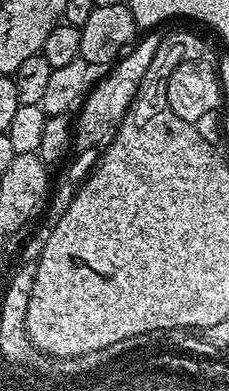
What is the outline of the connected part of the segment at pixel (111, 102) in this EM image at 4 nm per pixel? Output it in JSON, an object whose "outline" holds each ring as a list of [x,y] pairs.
{"outline":[[[159,33],[145,34],[148,35],[145,37],[143,35],[124,55],[121,55],[105,73],[107,75],[97,85],[95,83],[85,95],[73,125],[73,141],[79,149],[103,148],[112,142],[117,134],[126,112],[133,104],[142,79],[146,76],[146,71],[150,68],[155,53],[158,52],[158,46],[161,44],[162,36]]]}

